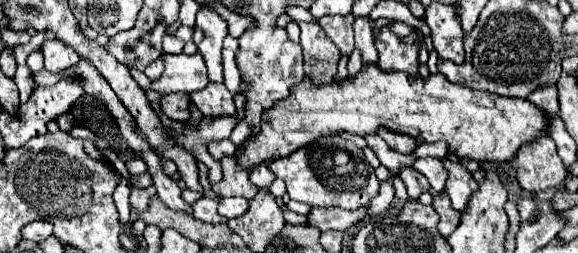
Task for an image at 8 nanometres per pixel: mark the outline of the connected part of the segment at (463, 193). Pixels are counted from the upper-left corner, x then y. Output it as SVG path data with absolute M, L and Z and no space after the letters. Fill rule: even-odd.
M448 157L442 159L444 169L448 171L448 181L446 181L446 191L450 195L452 207L462 211L468 203L468 197L478 189L476 179L472 177L472 173L462 165L462 163L454 163Z

